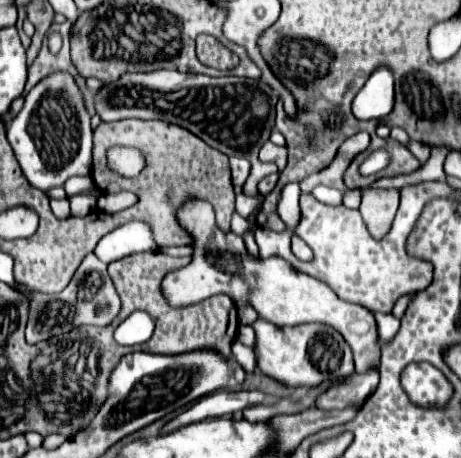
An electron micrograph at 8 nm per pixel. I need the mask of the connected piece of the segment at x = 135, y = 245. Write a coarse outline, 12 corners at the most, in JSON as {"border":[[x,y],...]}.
{"border":[[146,222],[118,226],[98,242],[102,262],[160,250]]}

